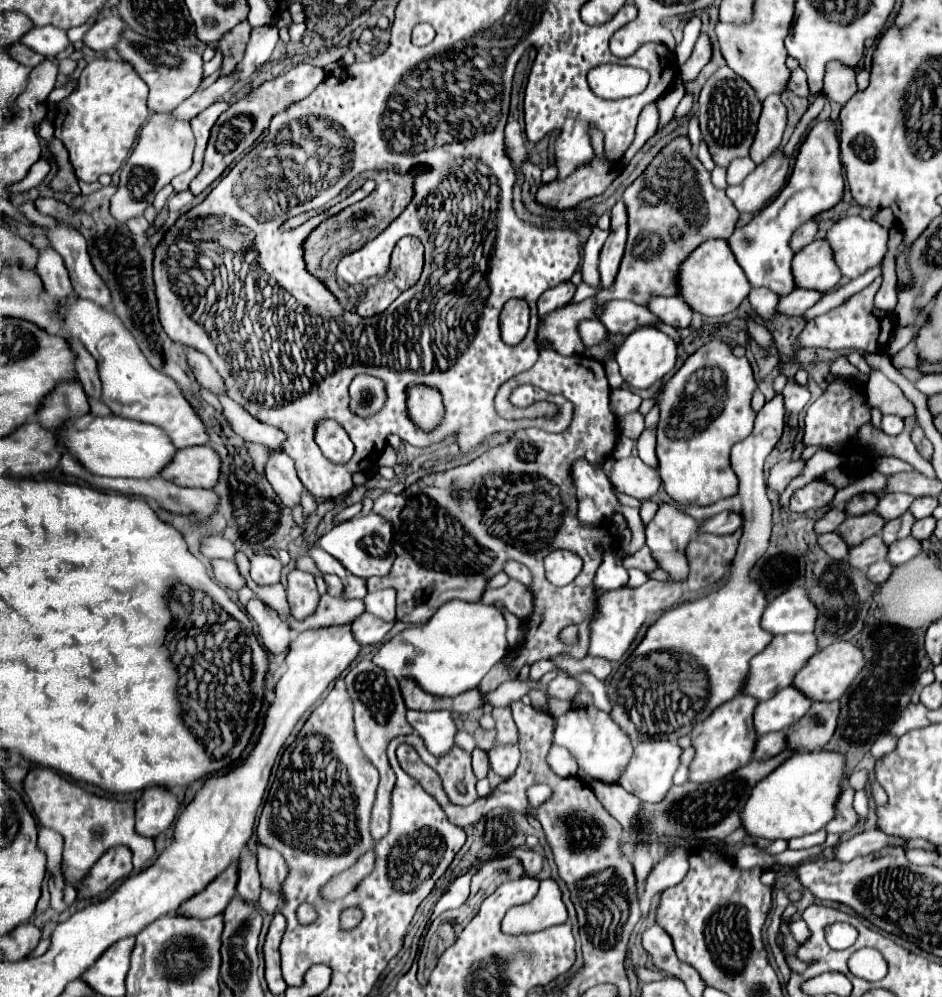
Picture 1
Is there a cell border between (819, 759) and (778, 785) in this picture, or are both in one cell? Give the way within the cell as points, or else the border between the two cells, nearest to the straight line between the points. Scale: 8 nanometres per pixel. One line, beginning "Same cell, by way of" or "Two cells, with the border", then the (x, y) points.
Same cell, by way of (798, 777)

